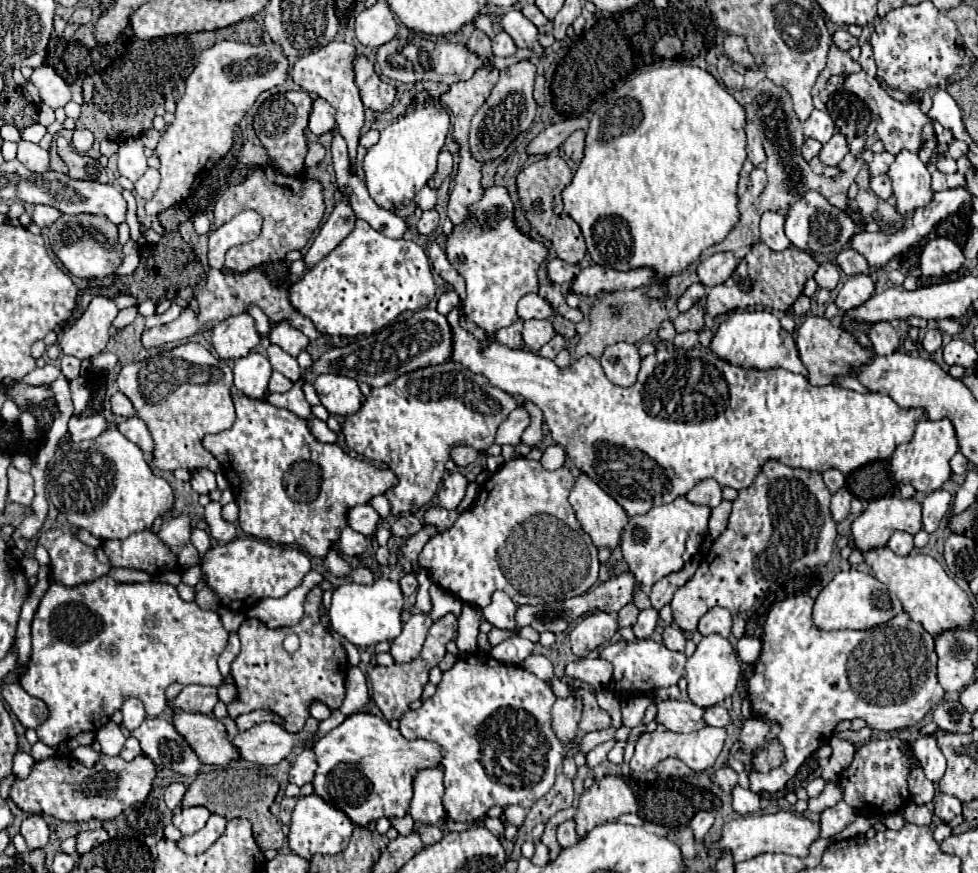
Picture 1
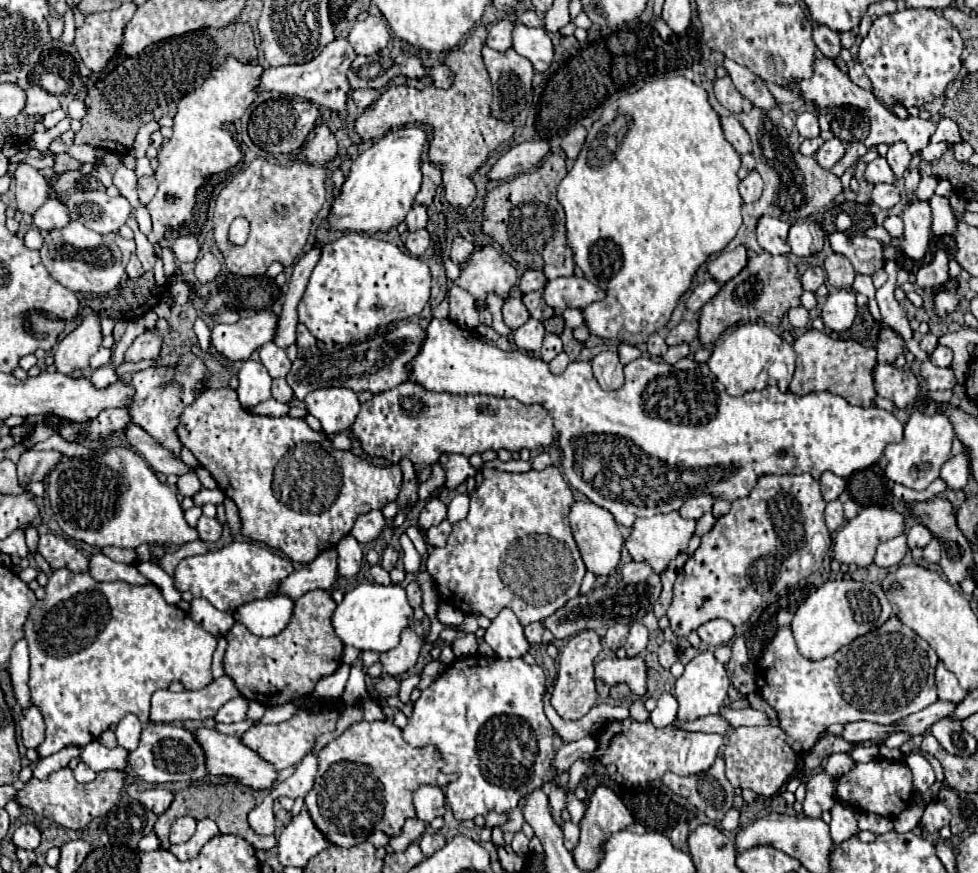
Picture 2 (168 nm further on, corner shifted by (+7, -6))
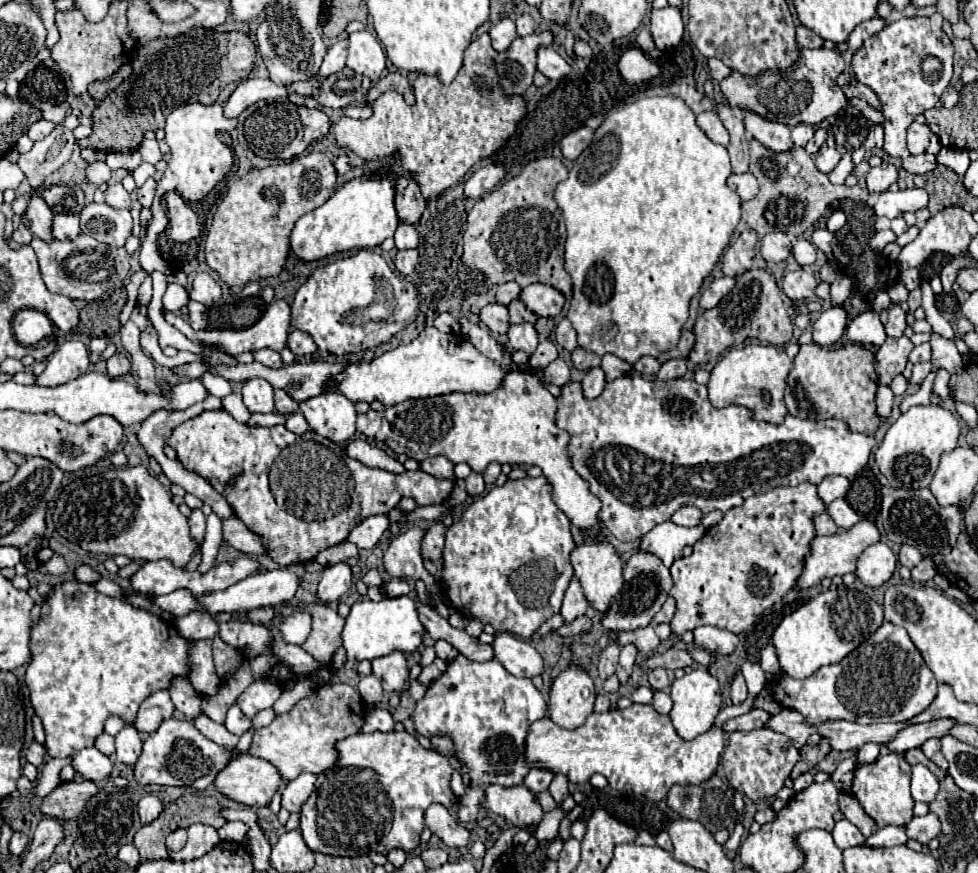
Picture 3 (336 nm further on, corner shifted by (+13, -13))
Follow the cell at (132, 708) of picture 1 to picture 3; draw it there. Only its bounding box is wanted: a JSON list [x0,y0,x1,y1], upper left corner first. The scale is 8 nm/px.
[115,725,141,765]

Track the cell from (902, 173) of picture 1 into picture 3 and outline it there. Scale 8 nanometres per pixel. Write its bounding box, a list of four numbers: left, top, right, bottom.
[853,17,953,157]

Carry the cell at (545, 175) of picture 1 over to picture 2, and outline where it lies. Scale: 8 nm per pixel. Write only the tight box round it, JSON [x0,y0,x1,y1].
[483,154,575,278]

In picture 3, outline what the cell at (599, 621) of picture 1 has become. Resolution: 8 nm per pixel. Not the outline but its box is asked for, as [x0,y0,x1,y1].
[549,667,595,729]

